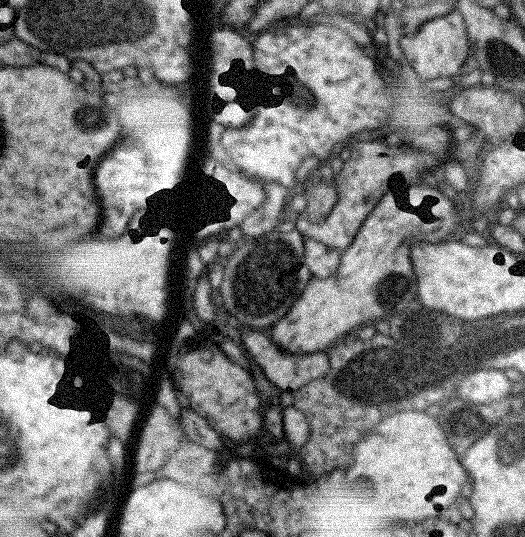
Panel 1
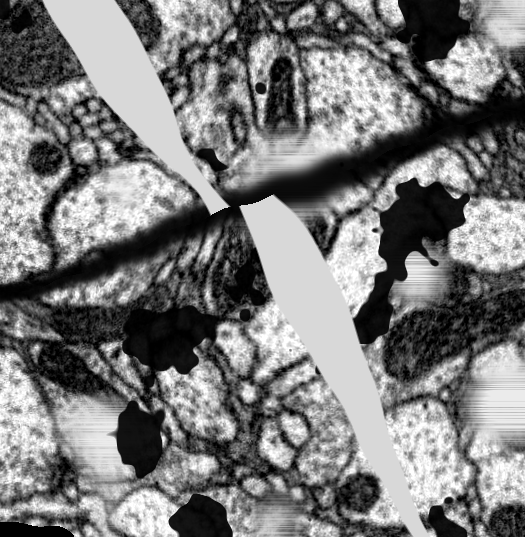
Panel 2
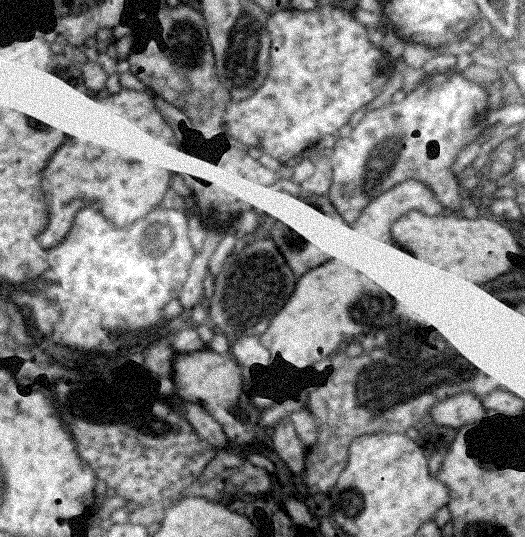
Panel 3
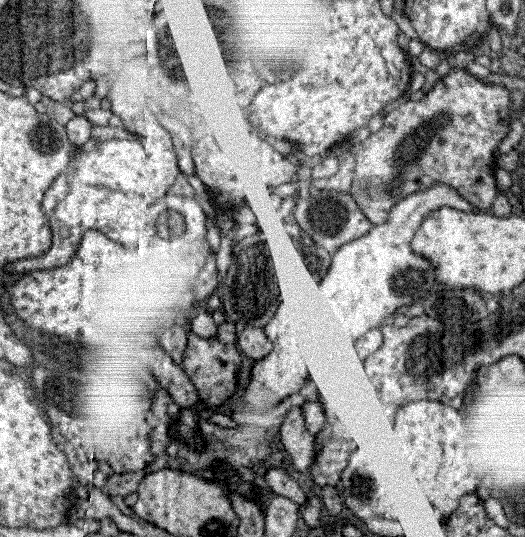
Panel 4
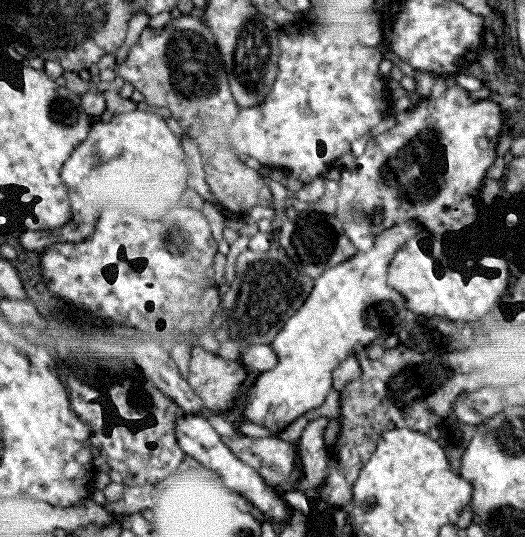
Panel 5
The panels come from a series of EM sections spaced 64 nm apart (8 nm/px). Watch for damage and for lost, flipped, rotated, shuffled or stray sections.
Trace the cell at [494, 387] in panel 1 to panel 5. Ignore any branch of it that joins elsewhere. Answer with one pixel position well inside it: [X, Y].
[474, 408]

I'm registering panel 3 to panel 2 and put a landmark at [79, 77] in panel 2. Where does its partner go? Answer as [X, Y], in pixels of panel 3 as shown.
[94, 10]

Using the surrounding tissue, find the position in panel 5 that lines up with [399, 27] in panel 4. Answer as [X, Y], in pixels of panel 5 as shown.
[380, 53]

